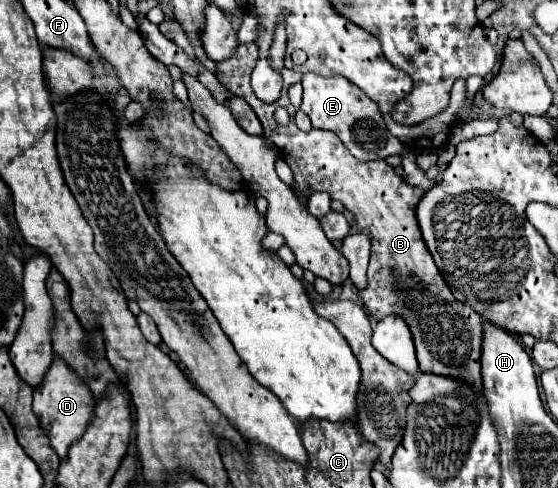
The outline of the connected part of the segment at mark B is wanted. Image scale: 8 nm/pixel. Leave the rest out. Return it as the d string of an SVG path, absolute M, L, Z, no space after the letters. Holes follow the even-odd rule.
M242 44L238 46L236 54L230 60L218 62L218 80L234 94L244 98L252 110L256 112L256 116L260 118L262 126L264 126L264 138L274 142L286 164L292 168L294 172L294 180L298 186L298 192L304 196L312 196L314 192L328 192L332 200L340 200L346 210L350 210L356 218L356 230L368 234L370 244L372 244L372 254L370 254L370 264L368 264L368 288L360 290L360 296L364 300L364 306L368 308L370 316L374 316L376 320L382 320L386 314L400 314L408 326L410 332L414 336L414 344L416 344L416 356L418 356L418 364L422 372L434 372L434 374L446 374L450 378L458 378L460 382L470 382L470 386L474 386L474 390L482 390L482 378L480 378L480 348L482 348L482 318L480 314L476 314L472 308L464 308L462 302L458 302L450 288L446 286L442 274L438 272L430 252L426 250L426 244L422 240L420 234L420 226L414 214L414 208L418 206L424 190L410 186L404 182L404 178L400 178L392 166L388 166L384 160L372 160L372 162L360 162L356 160L346 146L336 138L336 134L332 132L322 132L322 130L310 130L310 132L302 132L298 130L298 126L294 124L294 106L288 100L288 84L284 84L284 92L280 96L280 100L276 100L274 104L264 104L262 100L258 100L252 92L250 77L253 69L259 59L258 47L256 44ZM278 106L284 106L290 114L290 122L286 126L278 126L278 122L274 120L274 112Z

